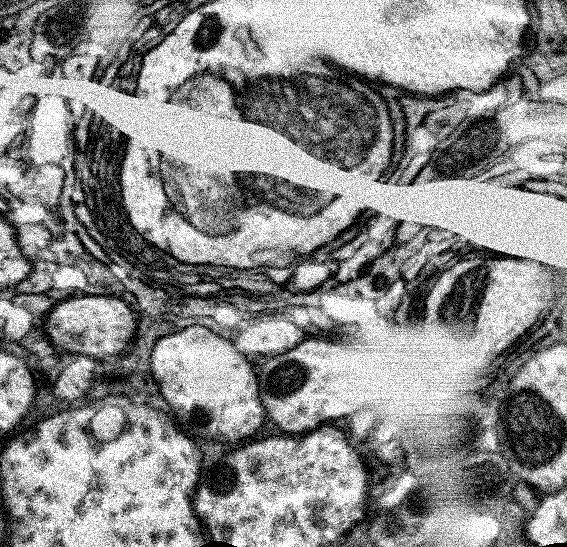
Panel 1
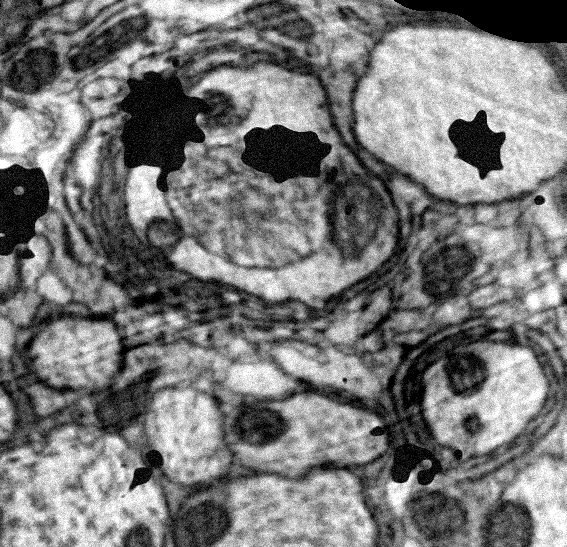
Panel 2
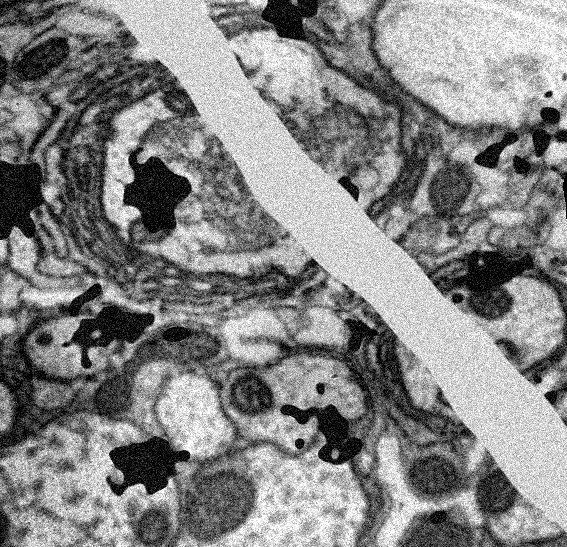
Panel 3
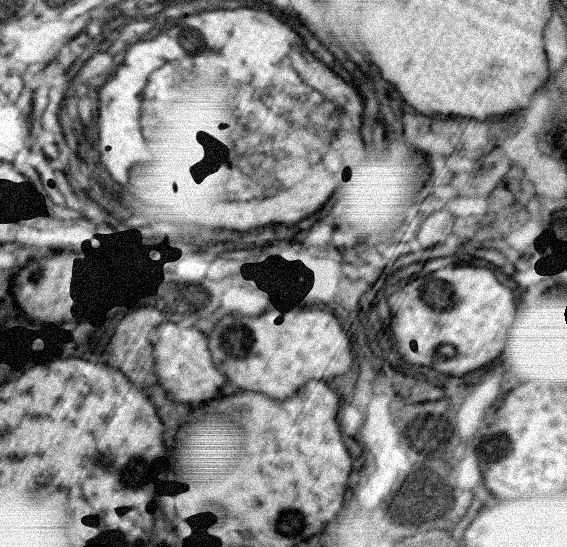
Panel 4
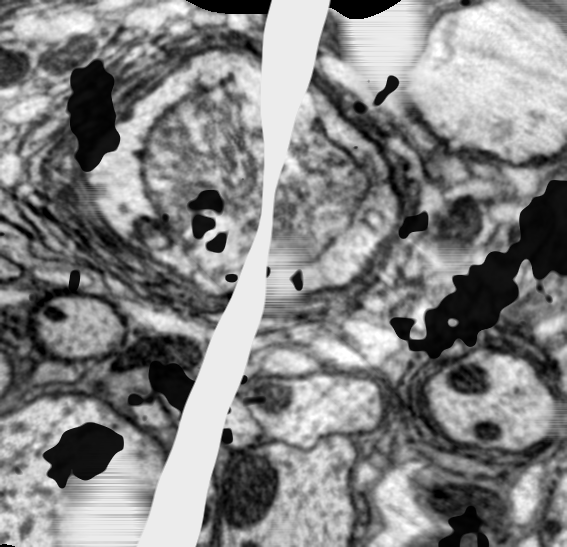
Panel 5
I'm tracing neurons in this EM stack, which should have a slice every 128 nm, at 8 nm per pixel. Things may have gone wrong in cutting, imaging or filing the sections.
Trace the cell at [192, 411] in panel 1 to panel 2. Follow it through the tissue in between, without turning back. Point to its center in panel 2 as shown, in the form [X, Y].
[183, 431]

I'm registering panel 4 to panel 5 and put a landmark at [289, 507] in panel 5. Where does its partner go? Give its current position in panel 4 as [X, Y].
[263, 462]

